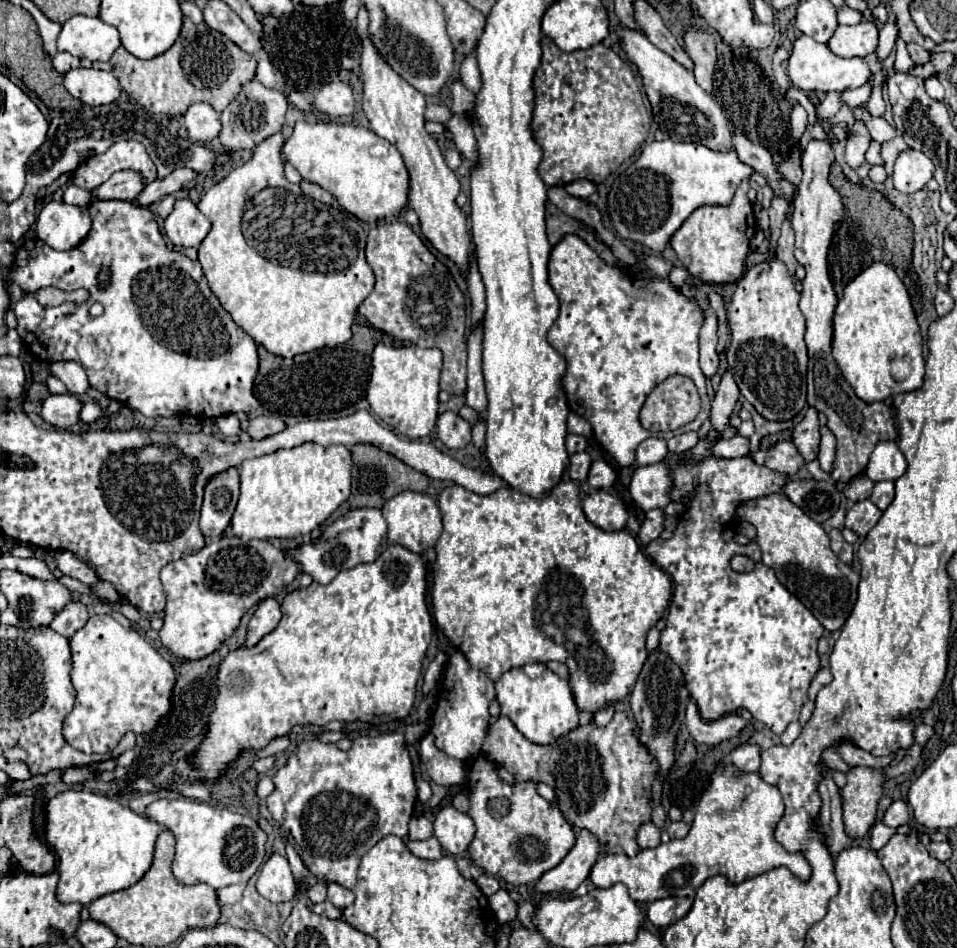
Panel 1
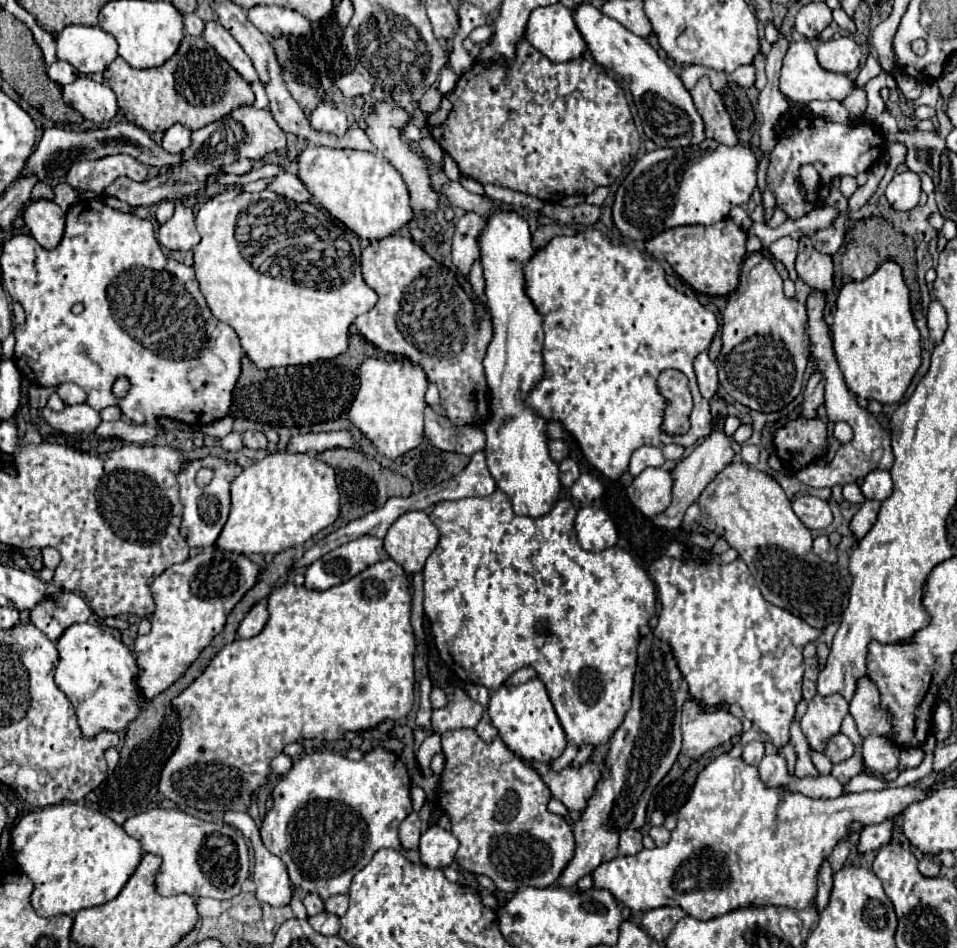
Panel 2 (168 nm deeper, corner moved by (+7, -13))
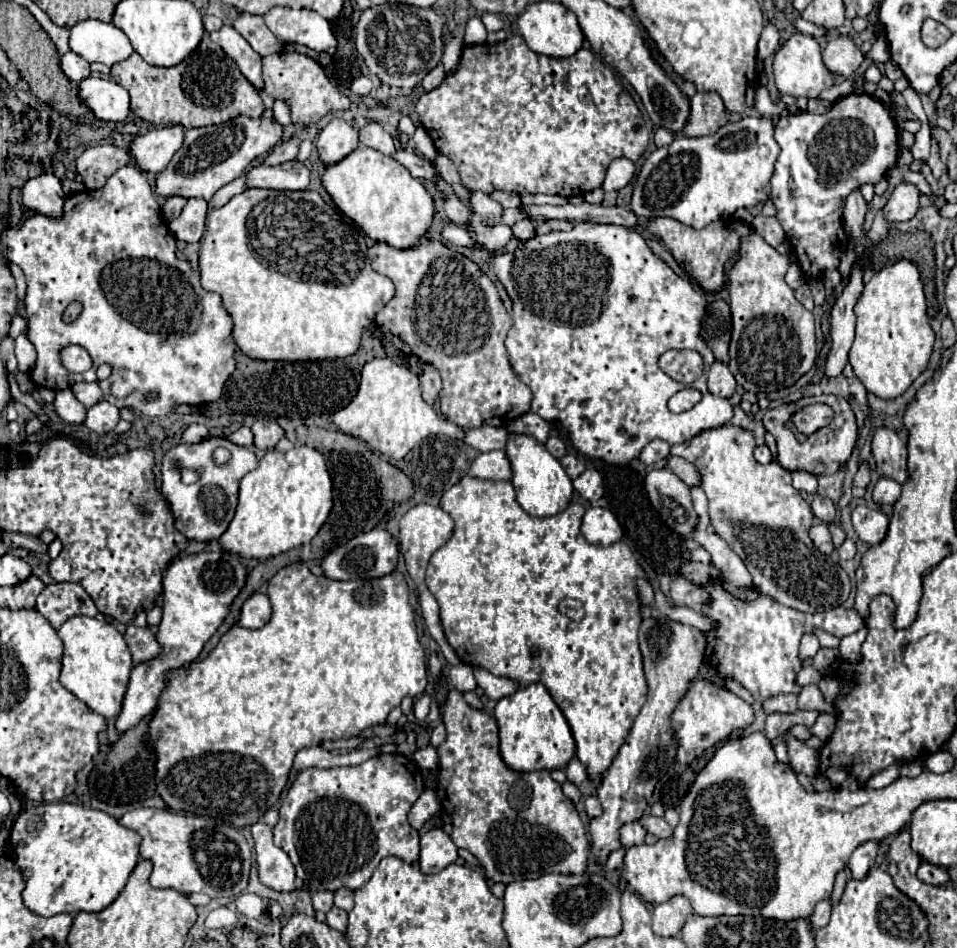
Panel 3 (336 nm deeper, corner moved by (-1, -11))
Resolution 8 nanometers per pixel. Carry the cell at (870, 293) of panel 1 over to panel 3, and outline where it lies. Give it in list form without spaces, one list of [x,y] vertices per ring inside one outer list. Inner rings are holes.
[[[897,261],[877,271],[855,305],[857,329],[849,363],[869,393],[895,399],[925,371],[933,351],[935,333],[929,325],[927,303],[919,271],[909,261]]]

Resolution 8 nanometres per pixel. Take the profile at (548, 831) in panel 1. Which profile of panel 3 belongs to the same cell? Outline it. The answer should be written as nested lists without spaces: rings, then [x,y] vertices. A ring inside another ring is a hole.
[[[451,691],[443,707],[443,723],[447,727],[447,739],[437,747],[437,797],[447,811],[453,811],[453,843],[477,857],[485,871],[485,877],[507,885],[519,879],[537,879],[539,875],[547,873],[585,873],[591,847],[585,825],[575,805],[563,795],[561,785],[549,777],[549,771],[541,769],[519,773],[509,769],[499,755],[499,729],[495,719],[481,709],[469,707],[459,691]]]

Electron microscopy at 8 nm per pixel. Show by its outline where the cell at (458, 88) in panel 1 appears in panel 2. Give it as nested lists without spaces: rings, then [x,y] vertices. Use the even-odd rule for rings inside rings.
[[[443,67],[443,71],[439,73],[439,83],[437,83],[437,89],[441,91],[441,95],[447,95],[447,93],[451,93],[451,91],[455,89],[457,81],[459,81],[459,77],[453,73],[453,69]]]

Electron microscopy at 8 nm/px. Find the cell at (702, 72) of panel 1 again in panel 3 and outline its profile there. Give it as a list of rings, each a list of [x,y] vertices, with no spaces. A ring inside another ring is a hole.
[[[695,93],[691,97],[691,115],[681,135],[705,137],[713,135],[729,121],[729,113],[717,93]]]

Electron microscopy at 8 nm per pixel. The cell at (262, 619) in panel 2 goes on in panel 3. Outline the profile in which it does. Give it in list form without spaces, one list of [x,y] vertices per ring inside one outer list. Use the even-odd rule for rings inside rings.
[[[253,593],[241,607],[239,625],[247,629],[259,629],[271,619],[271,603],[263,593]]]

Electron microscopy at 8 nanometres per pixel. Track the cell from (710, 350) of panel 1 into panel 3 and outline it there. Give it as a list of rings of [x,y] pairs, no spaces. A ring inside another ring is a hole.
[[[715,361],[709,369],[709,381],[707,381],[707,391],[711,391],[713,395],[717,397],[725,397],[729,399],[733,393],[735,393],[735,387],[737,387],[737,381],[735,377],[731,375],[729,367],[725,363],[719,363]]]

